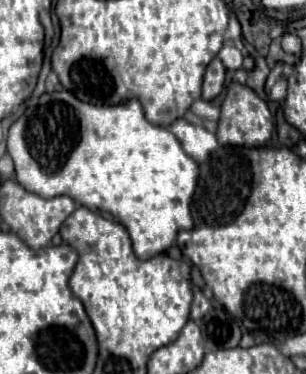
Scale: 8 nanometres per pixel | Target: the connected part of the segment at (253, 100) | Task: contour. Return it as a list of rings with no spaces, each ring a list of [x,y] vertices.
[[[230,83],[226,89],[226,97],[222,101],[222,115],[218,121],[218,141],[220,145],[232,145],[232,147],[264,147],[264,143],[272,137],[272,115],[266,105],[248,85]]]

